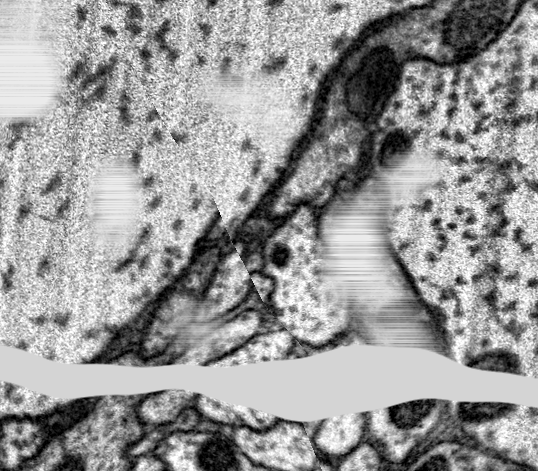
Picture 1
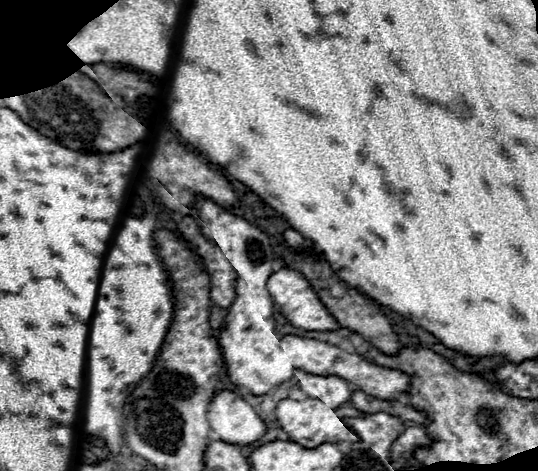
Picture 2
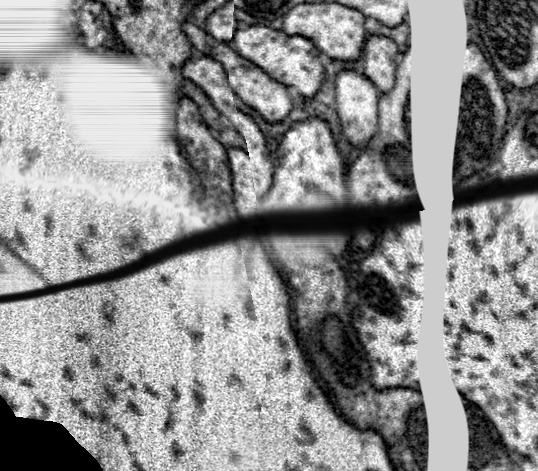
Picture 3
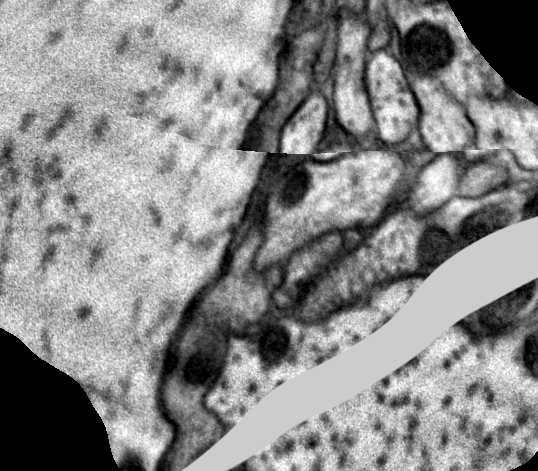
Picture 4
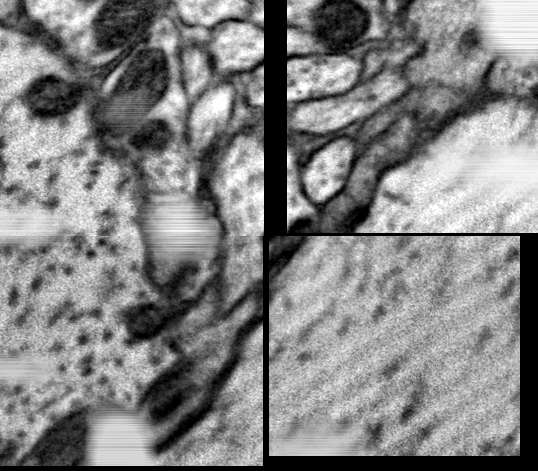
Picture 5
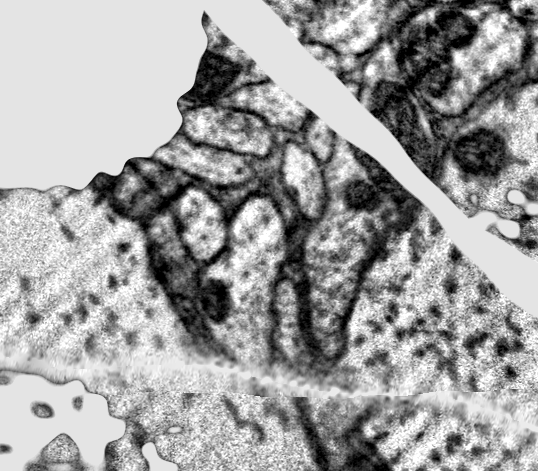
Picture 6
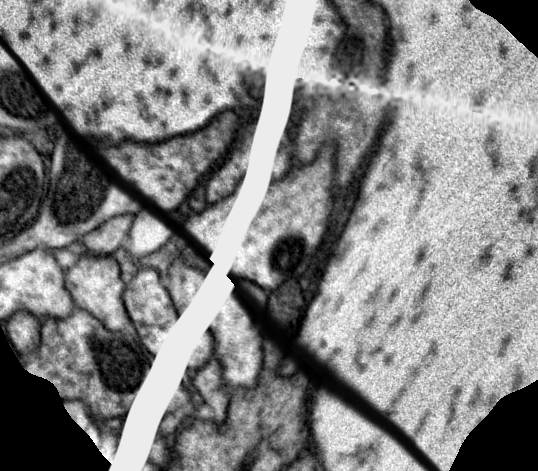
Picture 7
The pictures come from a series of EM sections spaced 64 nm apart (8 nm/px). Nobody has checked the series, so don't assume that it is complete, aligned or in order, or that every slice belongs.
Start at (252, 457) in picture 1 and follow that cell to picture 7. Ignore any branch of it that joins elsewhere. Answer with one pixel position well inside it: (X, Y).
(95, 284)

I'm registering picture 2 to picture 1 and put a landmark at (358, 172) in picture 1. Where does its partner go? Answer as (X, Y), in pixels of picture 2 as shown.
(174, 215)

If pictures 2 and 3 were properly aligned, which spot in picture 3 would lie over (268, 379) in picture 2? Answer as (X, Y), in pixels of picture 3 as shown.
(313, 128)

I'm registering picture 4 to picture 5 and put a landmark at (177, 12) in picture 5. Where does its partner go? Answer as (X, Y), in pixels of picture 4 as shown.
(536, 170)

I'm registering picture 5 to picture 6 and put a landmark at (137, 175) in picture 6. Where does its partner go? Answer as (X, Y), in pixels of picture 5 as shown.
(394, 129)

